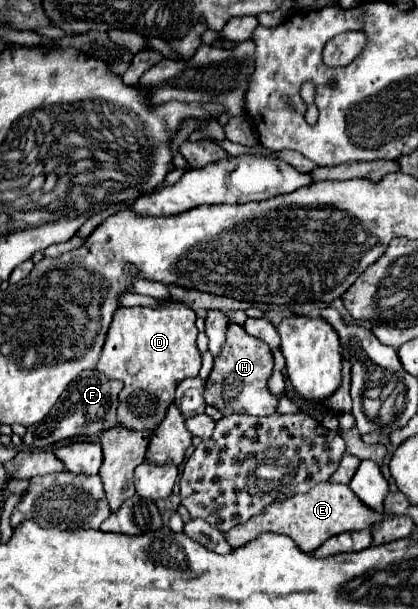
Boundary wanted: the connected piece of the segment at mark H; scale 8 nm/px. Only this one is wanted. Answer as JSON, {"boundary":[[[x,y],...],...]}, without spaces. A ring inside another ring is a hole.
{"boundary":[[[230,324],[224,350],[214,360],[214,370],[206,380],[206,404],[216,406],[224,416],[234,412],[244,412],[252,416],[270,416],[276,412],[276,406],[282,396],[276,396],[268,388],[268,380],[272,376],[274,360],[266,342],[250,336],[240,324]]]}

